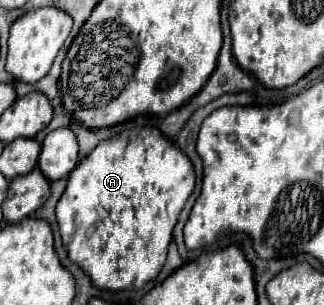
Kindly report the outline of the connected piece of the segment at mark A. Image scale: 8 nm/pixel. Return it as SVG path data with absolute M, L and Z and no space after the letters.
M136 127L98 143L98 147L70 173L66 191L56 205L60 235L68 257L80 265L100 289L142 289L160 273L166 261L172 229L192 195L194 181L196 173L192 161L172 139L164 137L158 127Z

